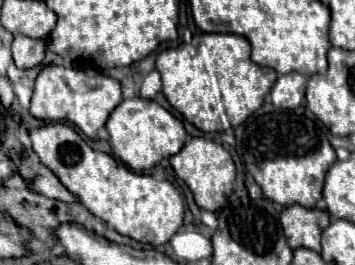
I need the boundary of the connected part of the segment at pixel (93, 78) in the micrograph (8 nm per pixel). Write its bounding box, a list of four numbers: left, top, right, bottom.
[29,66,121,140]

